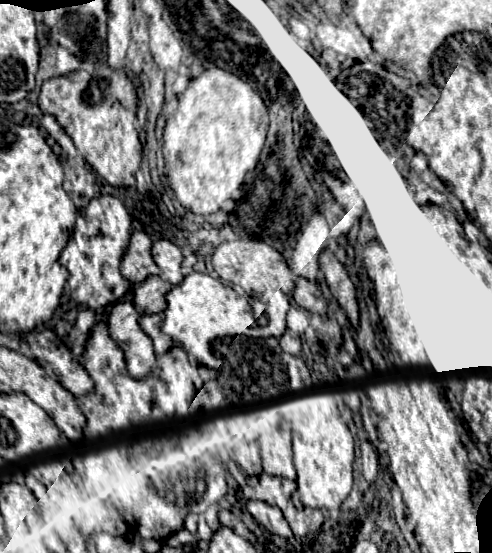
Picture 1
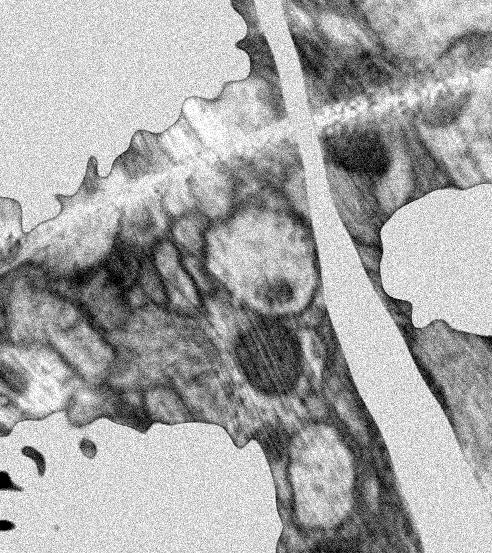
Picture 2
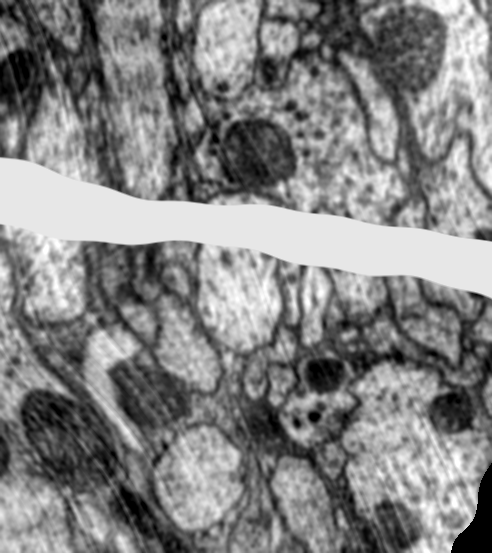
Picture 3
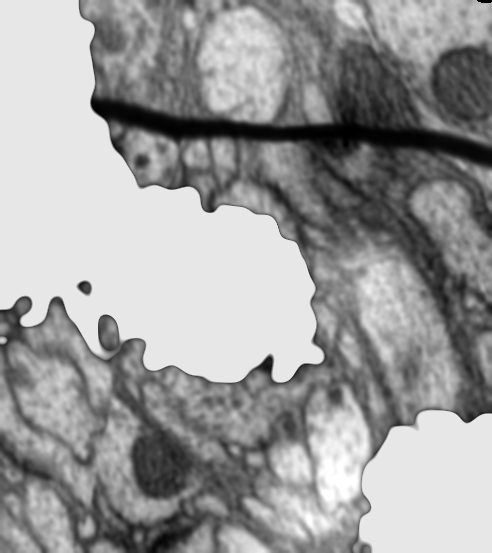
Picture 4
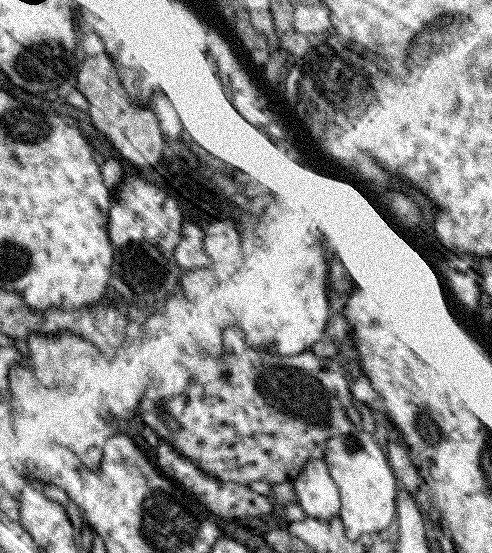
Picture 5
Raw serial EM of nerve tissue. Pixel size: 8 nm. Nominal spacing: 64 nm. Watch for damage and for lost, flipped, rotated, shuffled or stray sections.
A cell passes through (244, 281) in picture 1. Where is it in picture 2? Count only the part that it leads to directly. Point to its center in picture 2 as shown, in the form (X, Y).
(339, 194)

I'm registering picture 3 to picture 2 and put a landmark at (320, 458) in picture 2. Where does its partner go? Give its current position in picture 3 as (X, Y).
(223, 66)

